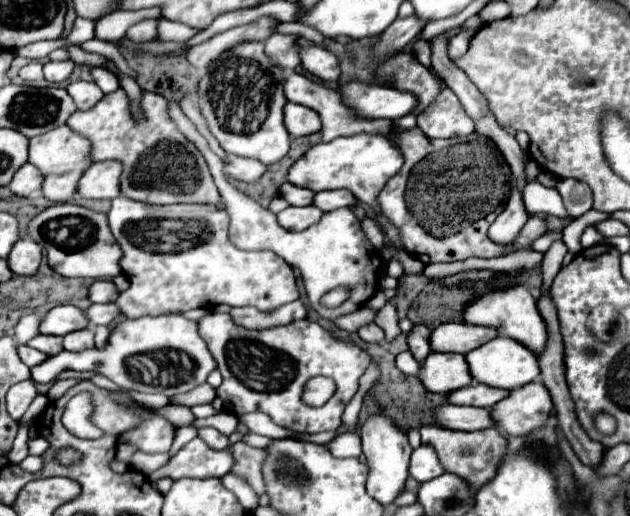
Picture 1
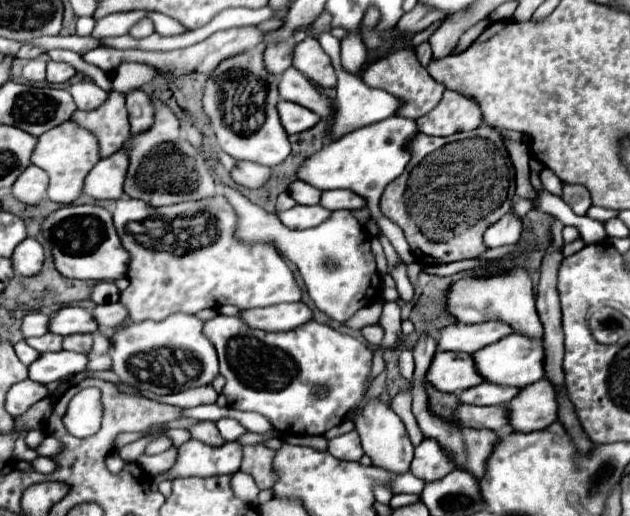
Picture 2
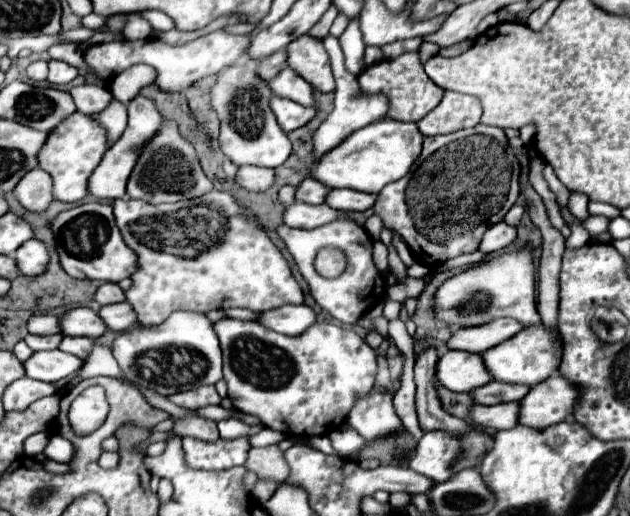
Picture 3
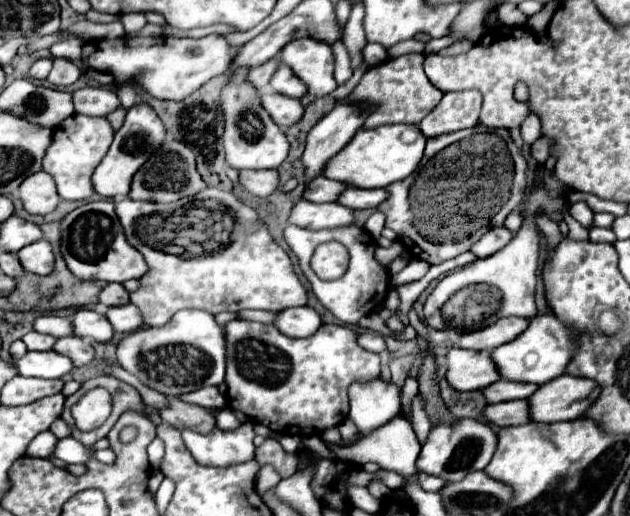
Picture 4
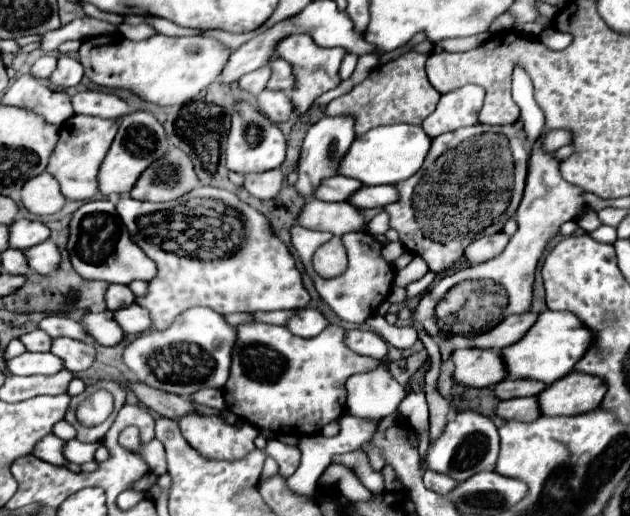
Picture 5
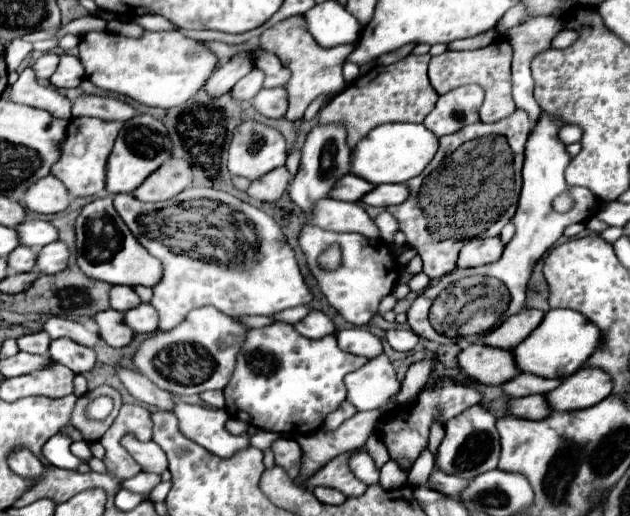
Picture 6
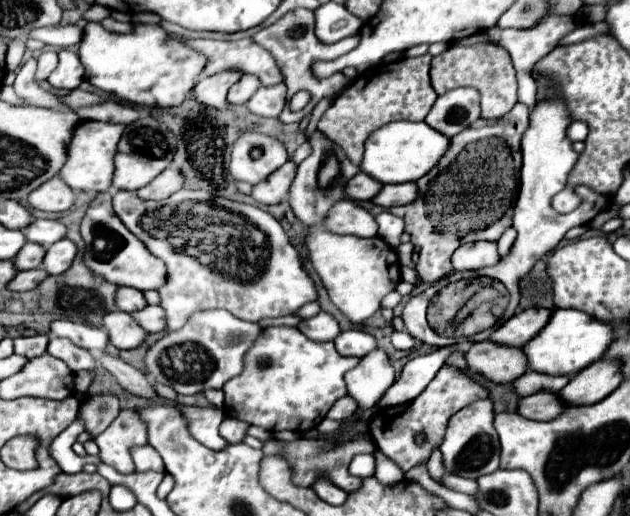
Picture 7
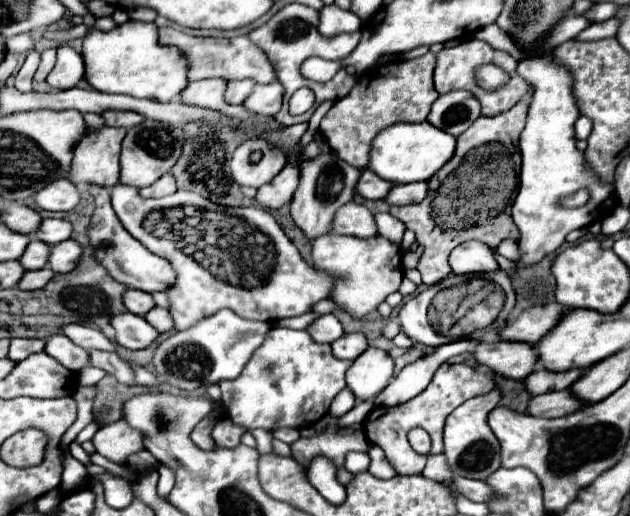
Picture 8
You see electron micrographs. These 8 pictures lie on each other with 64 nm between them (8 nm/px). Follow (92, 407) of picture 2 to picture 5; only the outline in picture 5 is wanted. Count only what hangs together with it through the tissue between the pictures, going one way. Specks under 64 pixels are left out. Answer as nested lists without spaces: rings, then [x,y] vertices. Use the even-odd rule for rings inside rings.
[[[96,390],[76,410],[76,418],[82,426],[98,426],[112,414],[112,394],[108,390]]]

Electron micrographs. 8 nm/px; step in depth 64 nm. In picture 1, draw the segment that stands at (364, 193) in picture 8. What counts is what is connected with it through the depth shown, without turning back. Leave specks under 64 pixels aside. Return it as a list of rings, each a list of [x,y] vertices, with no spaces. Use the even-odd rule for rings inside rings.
[[[284,182],[278,190],[278,196],[284,198],[290,206],[310,206],[310,198],[314,196],[314,192],[310,192],[306,188],[290,186],[288,182]]]

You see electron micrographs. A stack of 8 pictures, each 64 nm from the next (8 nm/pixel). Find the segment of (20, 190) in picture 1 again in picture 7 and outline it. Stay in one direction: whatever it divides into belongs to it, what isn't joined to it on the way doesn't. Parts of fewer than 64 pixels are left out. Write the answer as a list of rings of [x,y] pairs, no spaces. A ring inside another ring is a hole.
[[[54,176],[28,194],[28,204],[42,212],[64,212],[72,206],[74,198],[76,194],[58,176]],[[50,208],[58,208],[58,210],[50,210]]]

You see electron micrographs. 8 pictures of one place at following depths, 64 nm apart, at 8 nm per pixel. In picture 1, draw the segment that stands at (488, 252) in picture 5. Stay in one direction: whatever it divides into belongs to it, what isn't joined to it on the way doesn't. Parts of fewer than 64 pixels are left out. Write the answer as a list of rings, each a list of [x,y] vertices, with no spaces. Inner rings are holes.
[[[516,180],[512,182],[512,190],[510,190],[510,198],[506,202],[506,208],[504,212],[494,220],[494,224],[490,226],[488,230],[488,236],[498,242],[498,244],[510,244],[518,232],[522,230],[522,226],[526,224],[528,220],[528,212],[524,208],[524,202],[522,202],[522,194],[516,186]]]

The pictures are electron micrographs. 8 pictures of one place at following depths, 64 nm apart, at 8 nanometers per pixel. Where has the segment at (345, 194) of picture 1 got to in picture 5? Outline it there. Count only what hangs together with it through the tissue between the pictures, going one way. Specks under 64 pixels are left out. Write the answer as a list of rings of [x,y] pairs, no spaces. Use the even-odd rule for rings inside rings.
[[[374,186],[374,188],[362,188],[362,190],[356,190],[348,202],[352,206],[358,206],[358,208],[382,208],[390,202],[396,202],[398,200],[398,192],[394,190],[394,186]]]

